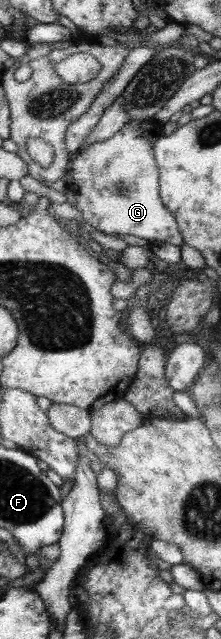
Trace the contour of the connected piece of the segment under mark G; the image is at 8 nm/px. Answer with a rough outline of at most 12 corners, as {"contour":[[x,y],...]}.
{"contour":[[127,121],[74,154],[88,229],[182,245],[161,202],[161,123]]}

